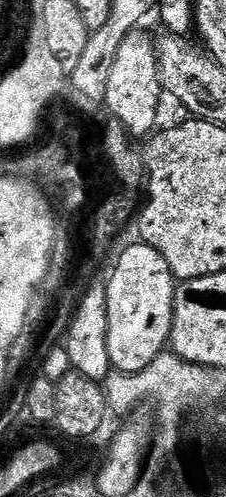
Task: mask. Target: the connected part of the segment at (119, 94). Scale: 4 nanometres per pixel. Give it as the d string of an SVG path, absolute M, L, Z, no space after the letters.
M134 31L123 39L108 76L103 102L104 108L110 109L108 112L115 120L123 125L128 134L137 139L154 132L153 124L157 121L157 108L161 105L161 97L163 98L154 38L152 36L149 38L147 34L141 32Z

